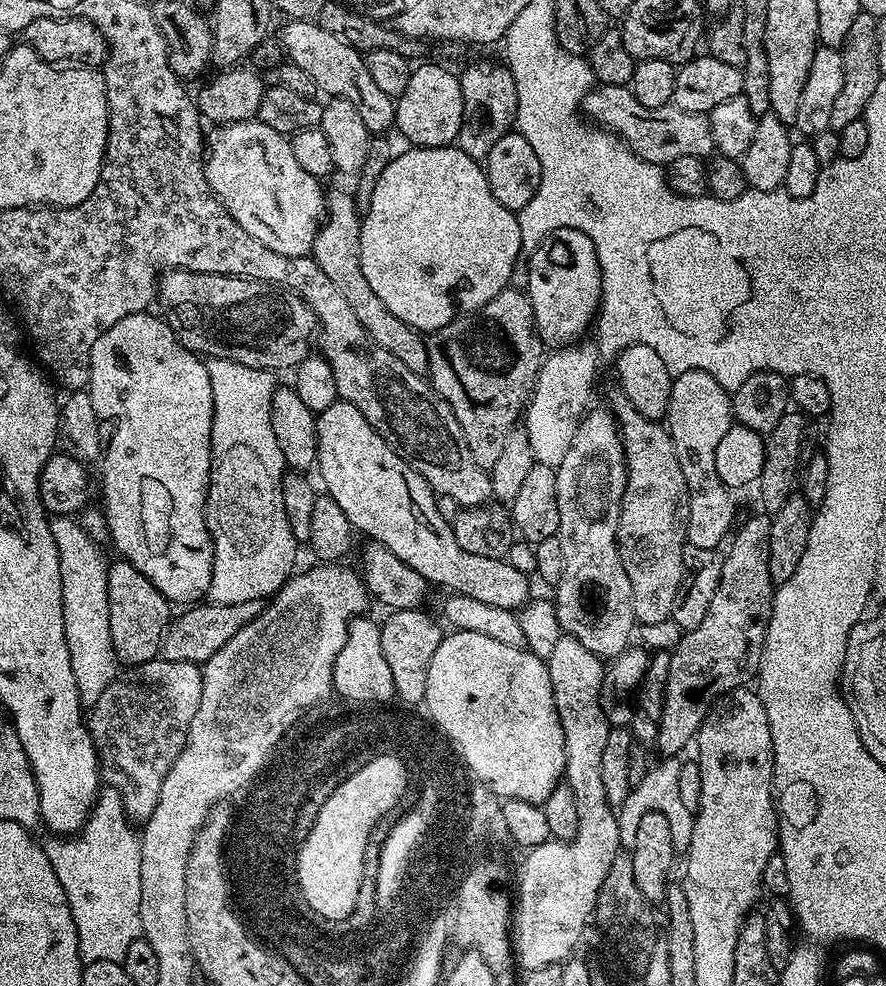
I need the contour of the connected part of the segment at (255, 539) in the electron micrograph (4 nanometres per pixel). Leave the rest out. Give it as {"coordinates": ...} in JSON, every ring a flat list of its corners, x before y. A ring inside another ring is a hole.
{"coordinates":[[209,359,207,366,210,374,210,390,214,390,212,461,210,462,210,478,208,479,208,497,204,507,204,517,208,523,208,533,212,536,212,549,214,550,212,581,207,599,214,604,241,604,251,600,264,600,275,596,276,591,288,581,289,576,293,575,292,563,296,560,296,548,298,548,298,541,290,530,290,522,286,522,286,506,282,506,282,478,286,471,286,465,282,458,282,450,278,450,278,438,274,438,274,426,270,426,270,402,274,398,274,390,278,387,278,380,272,377,275,375,269,369,242,366,242,362]]}

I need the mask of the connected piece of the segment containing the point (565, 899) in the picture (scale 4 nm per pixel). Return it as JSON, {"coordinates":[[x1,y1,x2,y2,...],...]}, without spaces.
{"coordinates":[[564,634,560,639,554,642,554,648,550,651,546,659,548,665,548,673,550,674,550,682,554,690,554,702,556,703,556,713,560,719,562,726,562,734,564,735,564,776,566,782,574,790,574,798,578,802,578,830,576,837,572,840,557,840,550,838,545,844,540,844,537,848,531,849,527,853,528,856,524,860,524,865,520,868,520,901,514,904,514,927,510,932,510,939,514,945,514,960,521,969,537,968,538,966,550,966,551,964,560,964,569,959,573,955,572,952,576,948,576,943,580,940,580,935,584,932,584,927,590,924,596,911,596,899,598,898,598,890,602,886,602,882,606,878,606,874,610,870,610,866,614,862,614,858,621,851,619,840,618,822,616,821,617,813,614,811,613,805,609,804,606,798,606,790,600,784,600,767,602,766,602,749,606,746,606,734,608,733,609,721,604,721,606,709,600,702,600,693,603,690,604,673,606,664,601,657,596,656,590,650,586,650,586,646,582,646,582,642,578,642,574,637]]}

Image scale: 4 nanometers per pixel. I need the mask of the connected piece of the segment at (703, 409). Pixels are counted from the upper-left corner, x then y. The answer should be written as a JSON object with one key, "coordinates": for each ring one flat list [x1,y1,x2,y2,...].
{"coordinates":[[690,370,679,373,673,379,666,427,674,442,674,454,678,454,678,466,682,466,682,478,686,478,686,540,693,548,719,549,730,532,728,523,732,520,733,493,718,478,718,470,714,470,714,453,718,450,719,440,726,435,726,430,732,428,733,423,732,397,729,389,723,388,717,380,710,378,710,374,702,370]]}

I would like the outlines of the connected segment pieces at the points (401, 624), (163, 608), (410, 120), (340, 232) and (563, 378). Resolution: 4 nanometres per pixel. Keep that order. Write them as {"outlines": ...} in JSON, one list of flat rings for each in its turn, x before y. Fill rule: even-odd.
{"outlines":[[[423,607,392,610,380,624,382,634,382,655,390,666,395,687,407,700,419,700,421,692,426,690,426,674,430,674,430,658,434,650,443,642,446,632,440,629,441,621,424,612],[440,623,440,624,439,624]],[[116,558,108,565,110,638,117,661,124,666,145,664,160,656,160,644,170,619,170,601,129,560]],[[421,63,413,67,406,90,396,100,395,131,400,131,409,145,418,148,447,148,455,141,462,126,464,103,460,77,440,64]],[[332,189,327,193,325,201,326,215,321,223,318,235,315,238,315,246,312,257,325,271,330,282,334,282,335,288,350,303,355,317,363,326,368,338,375,344,388,350,404,366,414,370,415,373,425,375,428,371,428,347,425,337,417,330,395,318,390,310,386,309,378,294,374,293,366,276,362,273,361,266,361,226,362,216,357,212,353,195,349,191]],[[584,343,553,351,556,353,553,356,551,353,540,367,536,385,522,416,522,427,530,438,530,450,534,450,537,464,560,465,562,458,566,458,566,450,570,450,570,442,574,442,574,434,589,407,588,395,596,380,598,353,595,343]]]}

